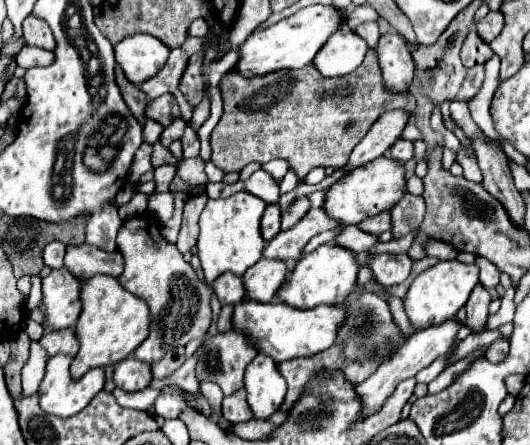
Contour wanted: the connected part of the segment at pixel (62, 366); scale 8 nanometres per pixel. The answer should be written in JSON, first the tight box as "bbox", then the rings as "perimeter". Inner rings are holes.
{"bbox":[39,354,105,418],"perimeter":[[[57,354],[53,358],[49,358],[49,364],[47,364],[47,374],[41,382],[41,388],[39,388],[39,396],[41,396],[41,408],[47,412],[47,414],[55,414],[55,416],[61,416],[61,418],[69,418],[77,412],[81,412],[89,402],[91,398],[103,390],[103,384],[105,384],[105,370],[101,368],[93,368],[89,370],[83,378],[79,380],[73,380],[71,374],[69,374],[69,366],[71,366],[71,356],[67,354]]]}

